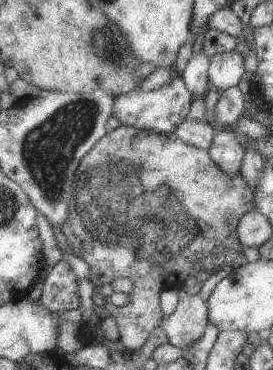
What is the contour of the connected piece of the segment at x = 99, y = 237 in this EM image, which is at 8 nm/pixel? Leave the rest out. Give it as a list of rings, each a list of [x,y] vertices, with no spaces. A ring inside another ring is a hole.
[[[118,126],[110,133],[103,134],[95,145],[81,158],[77,169],[75,169],[75,175],[73,180],[73,189],[71,192],[71,200],[68,205],[69,215],[68,219],[60,225],[60,231],[66,237],[67,244],[72,249],[72,253],[83,259],[89,266],[90,276],[89,280],[94,286],[102,286],[109,284],[112,280],[118,277],[127,277],[133,283],[133,288],[129,293],[130,300],[127,305],[119,307],[117,315],[110,315],[116,323],[120,341],[125,347],[125,350],[133,352],[139,347],[143,347],[143,343],[147,341],[149,333],[159,327],[161,318],[164,316],[161,314],[159,308],[158,295],[164,289],[181,287],[183,280],[189,276],[206,276],[211,275],[215,271],[229,271],[246,261],[240,252],[240,243],[236,234],[236,227],[238,219],[249,210],[255,209],[252,189],[245,183],[245,180],[237,174],[235,177],[229,177],[224,174],[217,165],[211,161],[207,150],[189,145],[179,138],[175,137],[174,133],[168,134],[156,134],[153,132],[146,132],[143,130],[135,129],[129,126]]]

